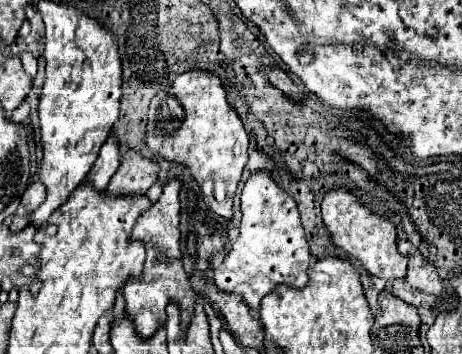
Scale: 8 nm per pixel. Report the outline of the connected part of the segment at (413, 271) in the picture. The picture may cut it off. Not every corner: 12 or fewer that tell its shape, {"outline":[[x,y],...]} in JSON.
{"outline":[[406,240],[398,252],[408,258],[406,282],[442,296],[434,266]]}

